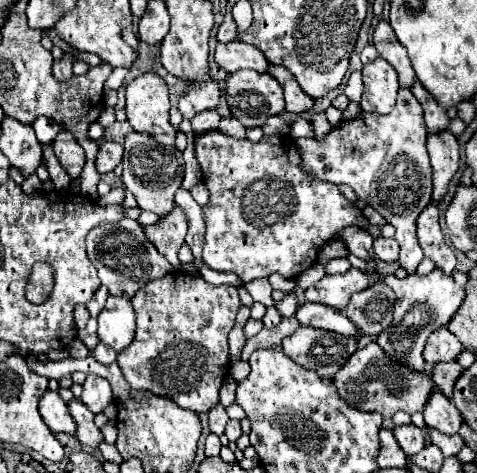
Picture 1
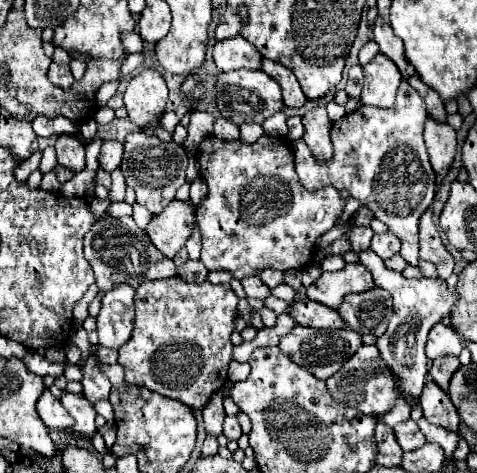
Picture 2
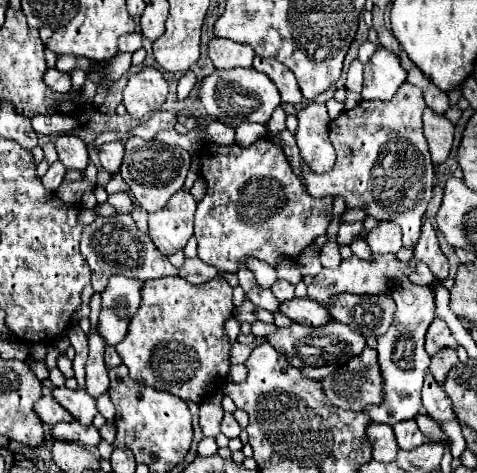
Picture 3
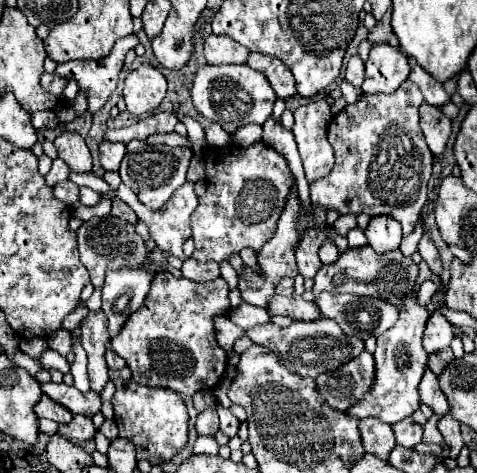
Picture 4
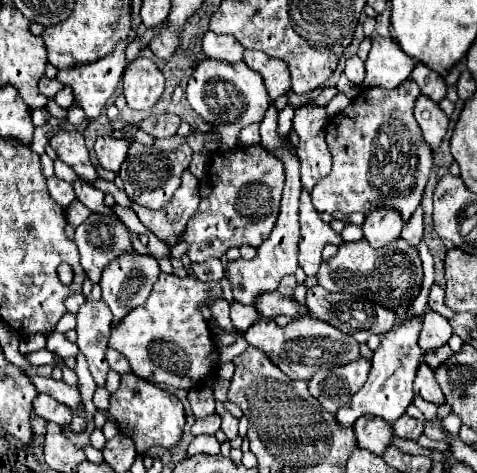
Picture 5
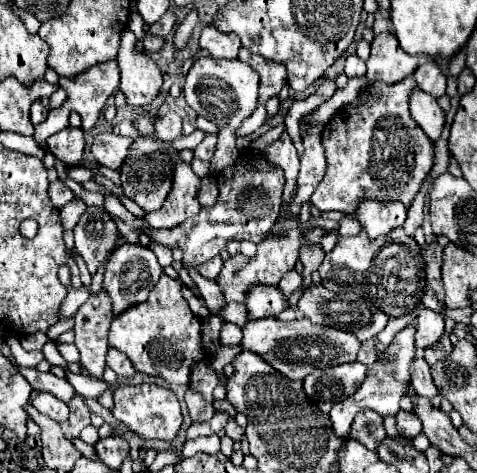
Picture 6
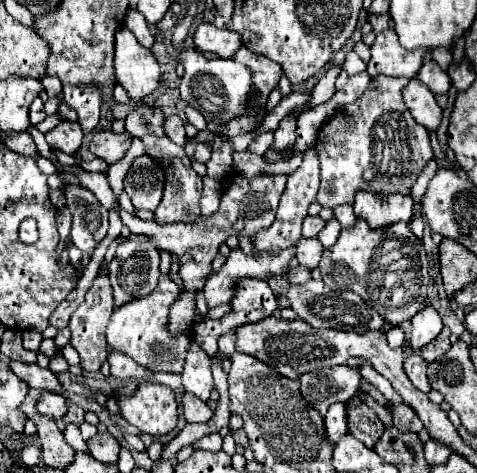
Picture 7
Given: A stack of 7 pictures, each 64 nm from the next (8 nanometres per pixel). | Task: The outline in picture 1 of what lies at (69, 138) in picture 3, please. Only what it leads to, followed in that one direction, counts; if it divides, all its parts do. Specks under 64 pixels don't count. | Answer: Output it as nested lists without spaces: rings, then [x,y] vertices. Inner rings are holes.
[[[62,132],[62,134],[56,136],[52,148],[54,148],[54,154],[56,154],[58,162],[66,168],[66,172],[72,178],[78,178],[80,172],[82,172],[82,168],[84,168],[84,164],[86,164],[82,146],[70,134]]]

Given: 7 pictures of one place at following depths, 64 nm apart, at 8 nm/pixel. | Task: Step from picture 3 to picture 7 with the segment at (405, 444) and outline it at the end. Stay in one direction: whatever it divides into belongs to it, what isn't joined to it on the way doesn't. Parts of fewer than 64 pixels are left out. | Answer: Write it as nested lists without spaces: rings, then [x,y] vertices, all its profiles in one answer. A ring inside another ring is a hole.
[[[400,404],[400,406],[394,406],[392,408],[392,420],[394,420],[394,426],[396,428],[402,428],[404,432],[406,430],[412,430],[412,432],[420,432],[422,430],[422,420],[416,416],[416,412],[408,406],[408,404]]]

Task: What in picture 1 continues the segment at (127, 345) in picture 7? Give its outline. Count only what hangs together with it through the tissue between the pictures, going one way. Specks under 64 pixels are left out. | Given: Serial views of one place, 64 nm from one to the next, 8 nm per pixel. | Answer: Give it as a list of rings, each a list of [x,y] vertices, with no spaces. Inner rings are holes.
[[[170,272],[164,278],[148,282],[140,288],[132,306],[136,312],[136,336],[128,348],[118,354],[118,366],[126,382],[136,390],[148,390],[152,394],[174,400],[186,410],[208,412],[218,404],[218,390],[228,374],[228,334],[236,324],[236,312],[240,308],[240,298],[234,286],[212,286],[202,278],[192,278],[182,272]]]

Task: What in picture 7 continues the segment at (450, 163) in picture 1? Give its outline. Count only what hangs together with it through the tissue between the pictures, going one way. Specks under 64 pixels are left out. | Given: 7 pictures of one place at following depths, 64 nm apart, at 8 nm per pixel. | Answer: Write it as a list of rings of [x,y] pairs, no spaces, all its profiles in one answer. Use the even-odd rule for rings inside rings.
[[[410,78],[410,82],[402,88],[404,104],[408,106],[410,114],[424,124],[428,130],[436,130],[442,120],[442,108],[436,104],[434,94],[424,86],[418,78]]]

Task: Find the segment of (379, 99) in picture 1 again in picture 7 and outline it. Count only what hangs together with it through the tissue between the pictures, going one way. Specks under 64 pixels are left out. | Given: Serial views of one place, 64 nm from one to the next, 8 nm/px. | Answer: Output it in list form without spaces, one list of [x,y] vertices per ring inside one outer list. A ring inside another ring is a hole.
[[[388,28],[384,32],[380,32],[376,36],[376,42],[372,44],[372,58],[368,62],[368,74],[380,76],[406,76],[406,78],[414,78],[422,66],[422,58],[424,58],[424,48],[416,48],[416,50],[406,50],[400,40],[398,34]]]

